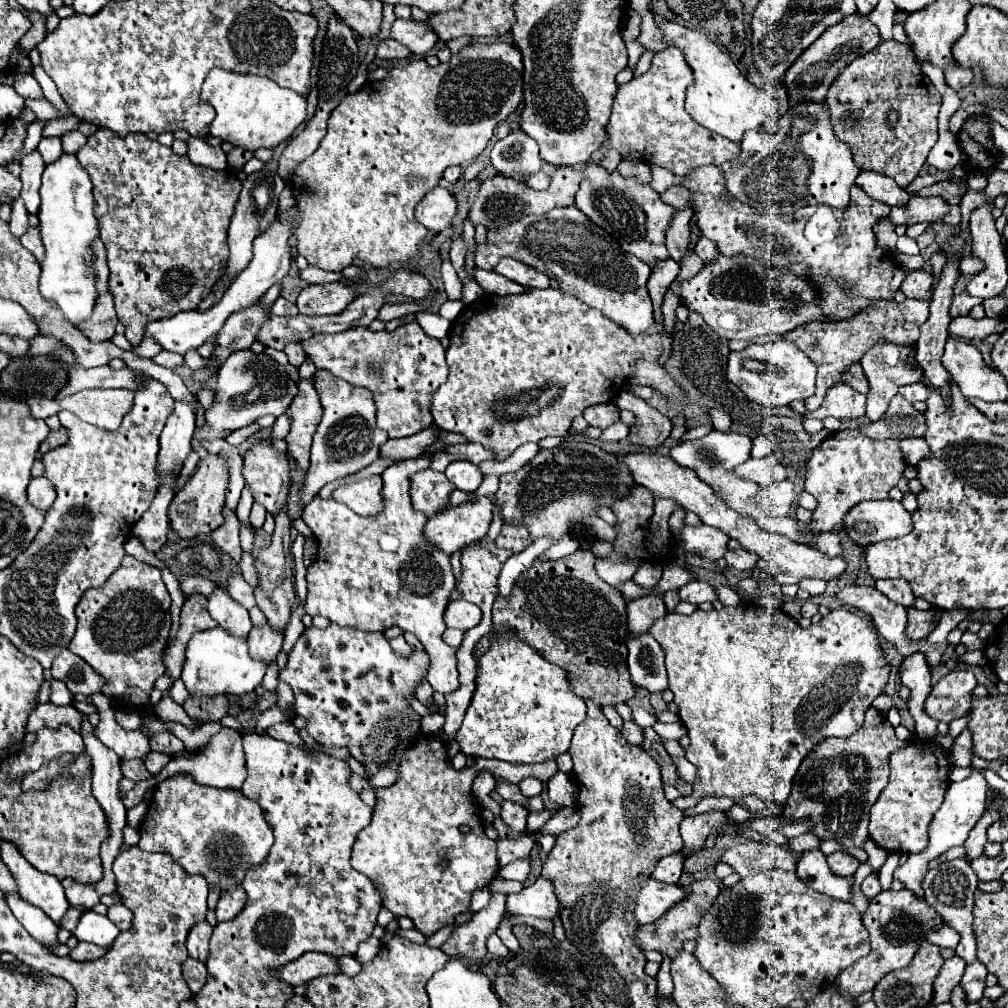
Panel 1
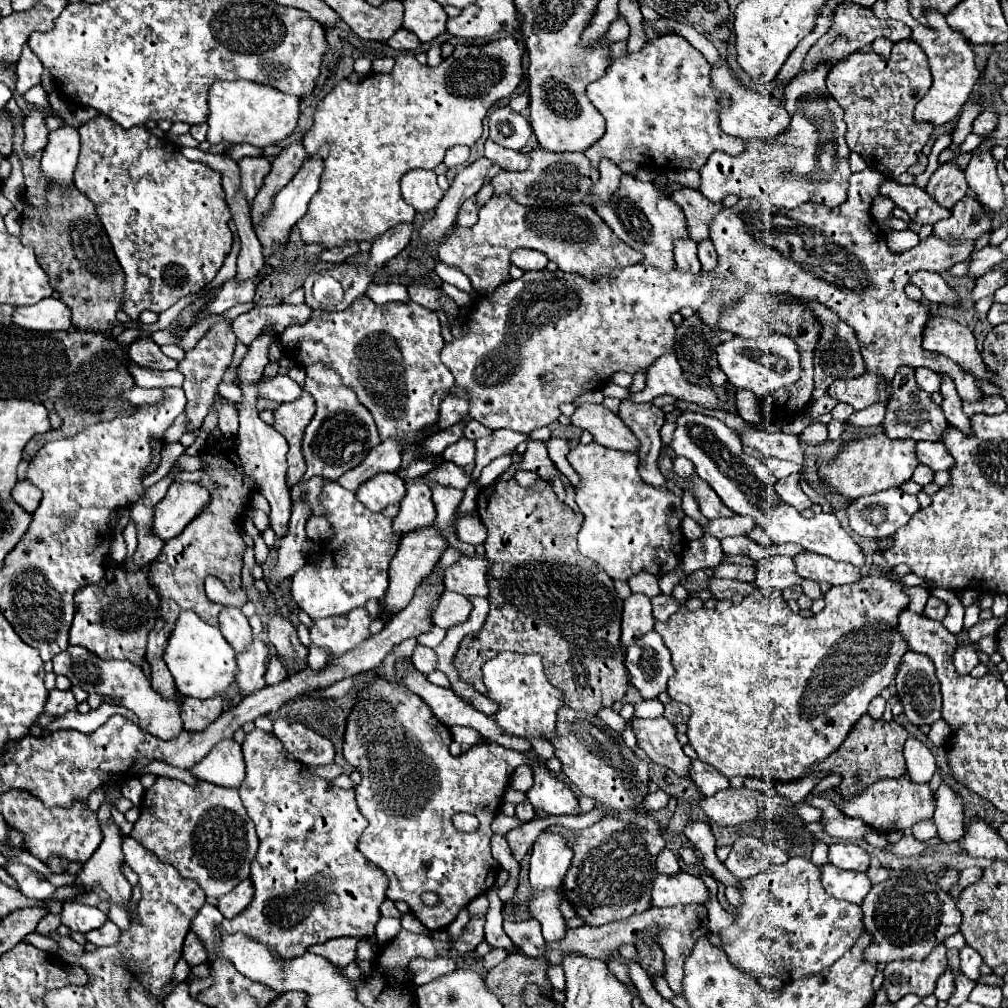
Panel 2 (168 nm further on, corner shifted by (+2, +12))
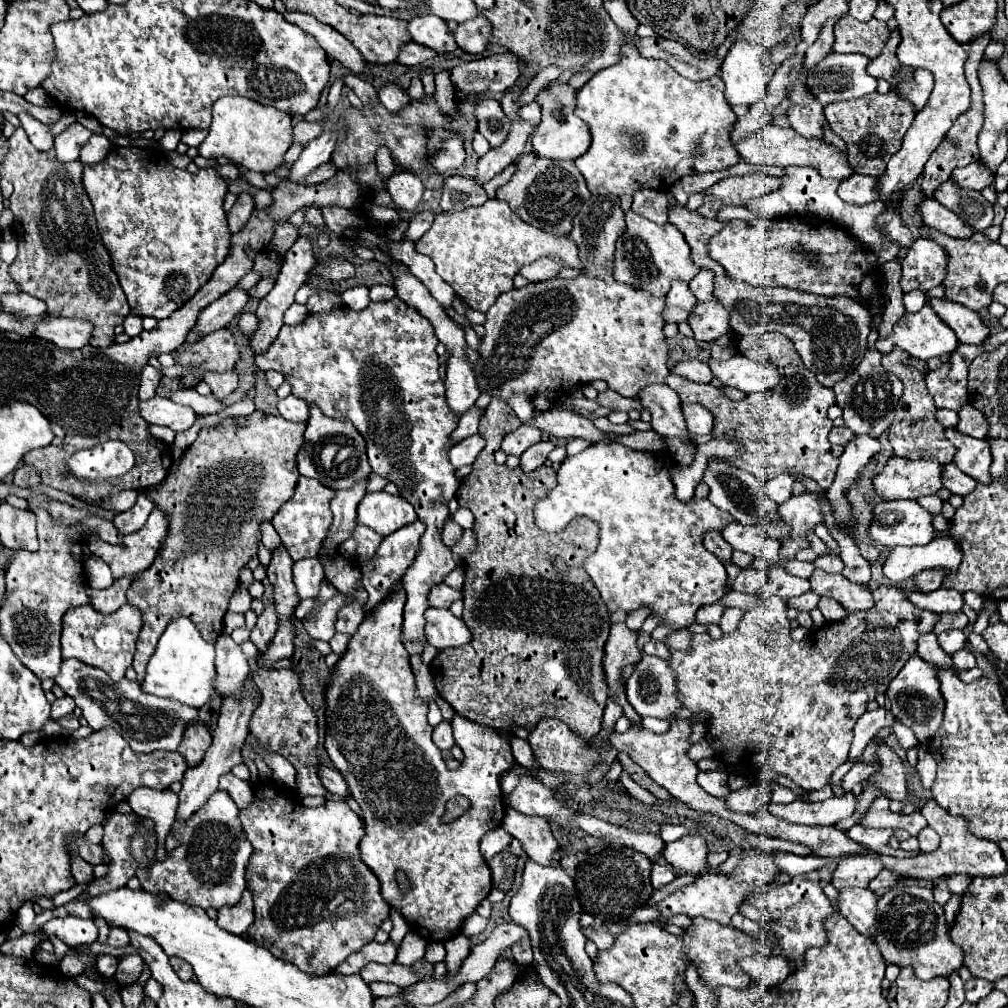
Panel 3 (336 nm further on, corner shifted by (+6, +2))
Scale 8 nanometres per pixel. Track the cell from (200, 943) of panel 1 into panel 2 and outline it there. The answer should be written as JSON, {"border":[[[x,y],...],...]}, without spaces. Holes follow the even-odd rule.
{"border":[[[193,932],[187,934],[185,938],[185,946],[183,946],[183,958],[189,962],[189,966],[197,966],[197,964],[203,964],[207,962],[207,952],[205,952],[205,946],[201,942],[201,938]]]}

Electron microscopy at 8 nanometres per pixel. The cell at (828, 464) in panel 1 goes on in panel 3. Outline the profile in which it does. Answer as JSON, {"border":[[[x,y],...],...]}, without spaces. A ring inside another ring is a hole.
{"border":[[[893,456],[885,470],[875,476],[873,484],[879,496],[887,500],[895,498],[919,498],[937,494],[943,488],[943,466],[933,460],[905,460]]]}

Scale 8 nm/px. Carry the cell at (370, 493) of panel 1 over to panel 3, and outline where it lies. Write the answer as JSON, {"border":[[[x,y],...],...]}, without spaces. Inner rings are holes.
{"border":[[[387,492],[365,494],[357,506],[357,524],[369,526],[381,536],[389,536],[413,520],[417,520],[413,506],[401,496],[391,496]]]}

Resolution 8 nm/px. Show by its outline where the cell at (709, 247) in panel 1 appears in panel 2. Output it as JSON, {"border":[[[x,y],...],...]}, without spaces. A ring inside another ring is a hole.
{"border":[[[709,238],[699,242],[699,262],[703,270],[713,270],[717,266],[717,252]]]}

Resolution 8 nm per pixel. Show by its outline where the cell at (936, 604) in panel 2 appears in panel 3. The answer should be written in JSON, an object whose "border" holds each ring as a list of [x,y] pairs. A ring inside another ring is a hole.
{"border":[[[957,612],[957,614],[941,614],[941,620],[937,622],[935,634],[941,634],[941,632],[951,630],[951,628],[963,630],[967,626],[967,622],[969,622],[969,618],[963,612]]]}

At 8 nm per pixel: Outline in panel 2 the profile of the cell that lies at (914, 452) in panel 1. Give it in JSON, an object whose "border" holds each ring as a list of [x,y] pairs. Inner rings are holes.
{"border":[[[915,442],[917,448],[917,458],[921,464],[927,464],[933,472],[937,470],[949,470],[953,466],[953,458],[951,454],[945,450],[945,446],[941,442]]]}

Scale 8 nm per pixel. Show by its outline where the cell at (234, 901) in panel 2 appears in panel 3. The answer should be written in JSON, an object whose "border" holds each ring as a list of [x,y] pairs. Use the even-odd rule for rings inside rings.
{"border":[[[245,890],[241,900],[235,906],[219,910],[217,926],[227,930],[227,932],[233,932],[233,934],[243,934],[253,924],[253,920],[255,920],[253,898],[251,898],[251,892]]]}

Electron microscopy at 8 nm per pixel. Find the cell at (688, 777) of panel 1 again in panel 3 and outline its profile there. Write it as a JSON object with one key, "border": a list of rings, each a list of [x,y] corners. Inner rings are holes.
{"border":[[[699,772],[697,782],[711,796],[725,798],[729,794],[729,784],[727,784],[727,774],[725,772]]]}

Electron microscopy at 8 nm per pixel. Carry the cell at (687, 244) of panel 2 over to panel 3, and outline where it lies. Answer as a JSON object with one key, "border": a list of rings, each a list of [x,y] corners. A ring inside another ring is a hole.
{"border":[[[679,280],[673,282],[671,290],[667,292],[665,296],[665,324],[679,324],[679,322],[685,322],[695,306],[695,300],[693,300],[693,294],[689,290],[687,284],[681,284]]]}

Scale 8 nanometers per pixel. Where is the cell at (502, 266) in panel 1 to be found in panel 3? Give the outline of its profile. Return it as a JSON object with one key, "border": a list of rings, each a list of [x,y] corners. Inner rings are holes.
{"border":[[[545,256],[545,258],[539,258],[533,264],[527,264],[525,268],[521,268],[519,274],[525,276],[529,282],[543,282],[543,280],[555,278],[561,268],[563,268],[563,264]]]}

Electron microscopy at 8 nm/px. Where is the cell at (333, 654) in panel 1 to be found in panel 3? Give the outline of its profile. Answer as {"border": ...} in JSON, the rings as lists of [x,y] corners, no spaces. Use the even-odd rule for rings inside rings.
{"border":[[[349,602],[341,608],[341,614],[335,622],[335,630],[337,632],[347,632],[347,634],[355,634],[359,624],[363,622],[365,618],[365,612],[363,612],[363,606],[359,602]]]}

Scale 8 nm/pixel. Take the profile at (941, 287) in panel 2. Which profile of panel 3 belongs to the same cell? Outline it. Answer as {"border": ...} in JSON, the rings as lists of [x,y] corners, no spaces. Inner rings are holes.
{"border":[[[935,298],[929,304],[937,312],[937,316],[941,316],[941,320],[957,334],[959,342],[981,346],[989,338],[991,330],[977,312],[943,298]]]}

